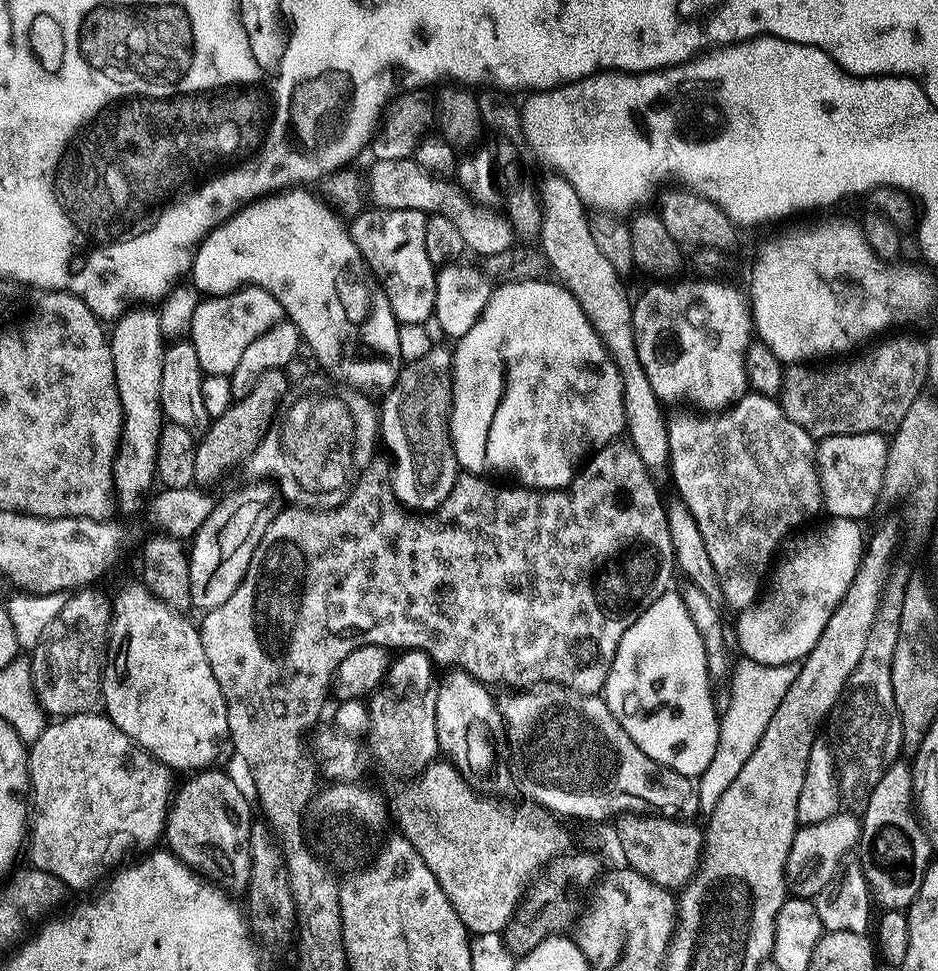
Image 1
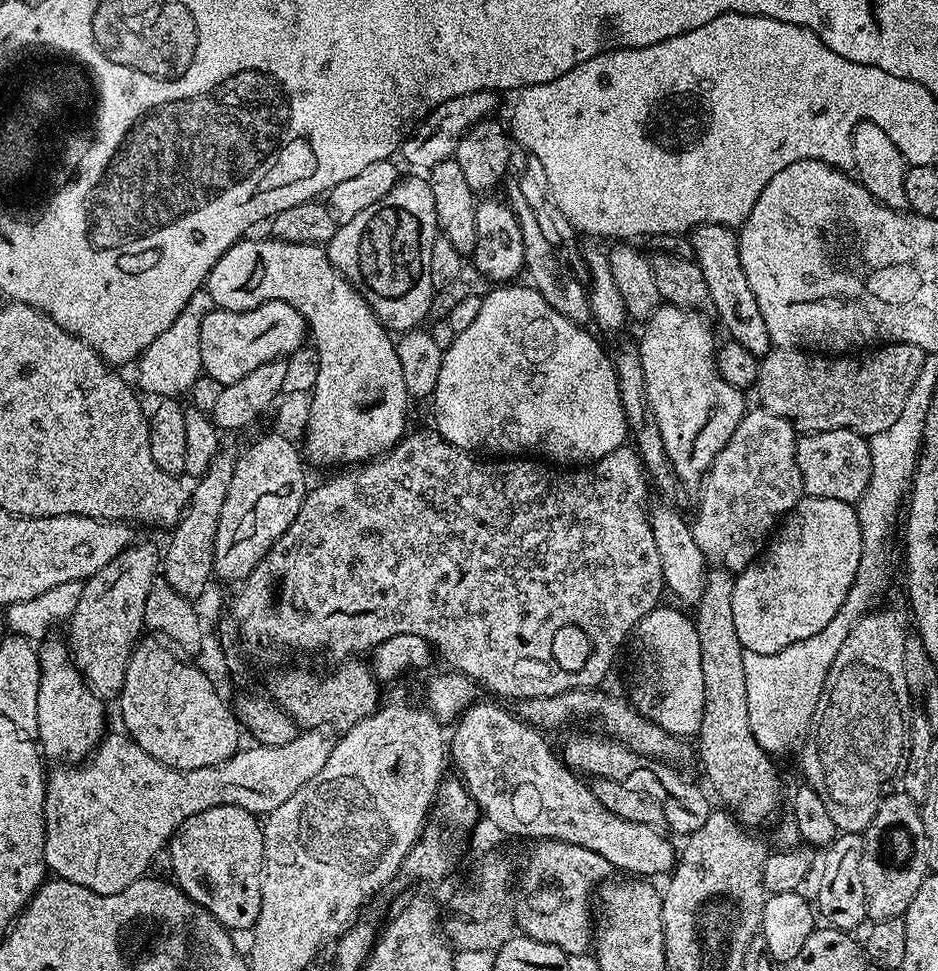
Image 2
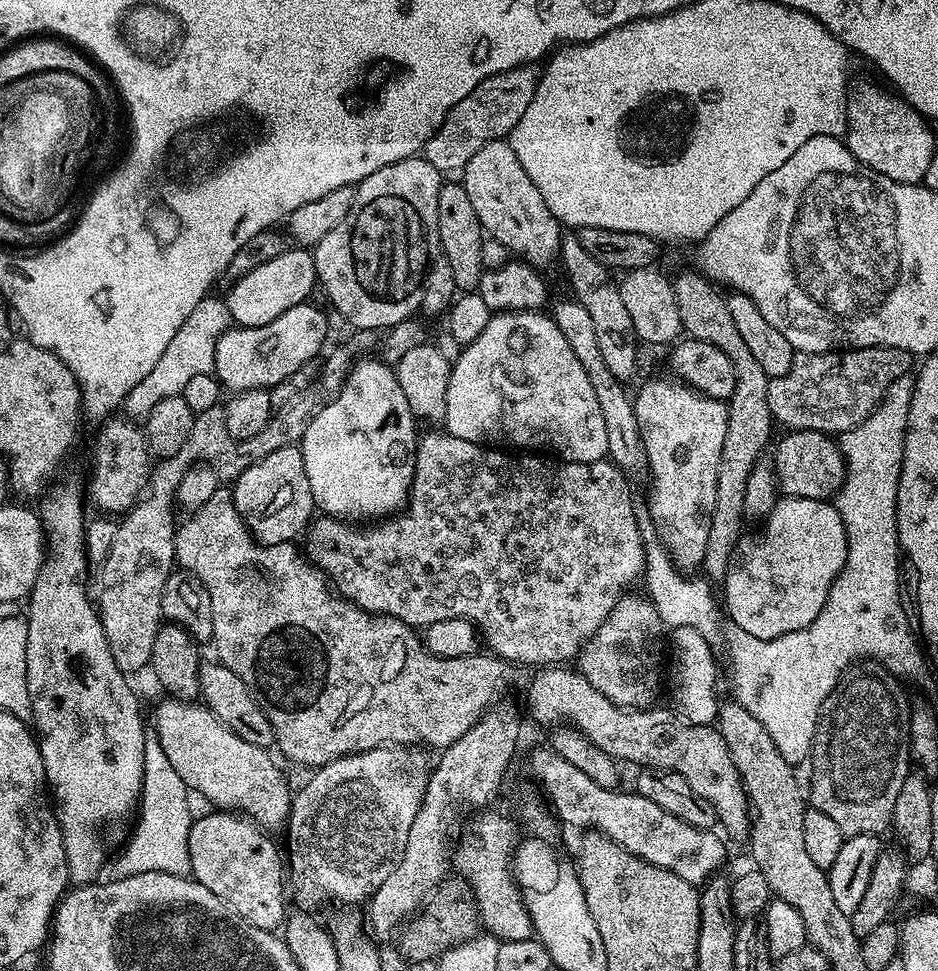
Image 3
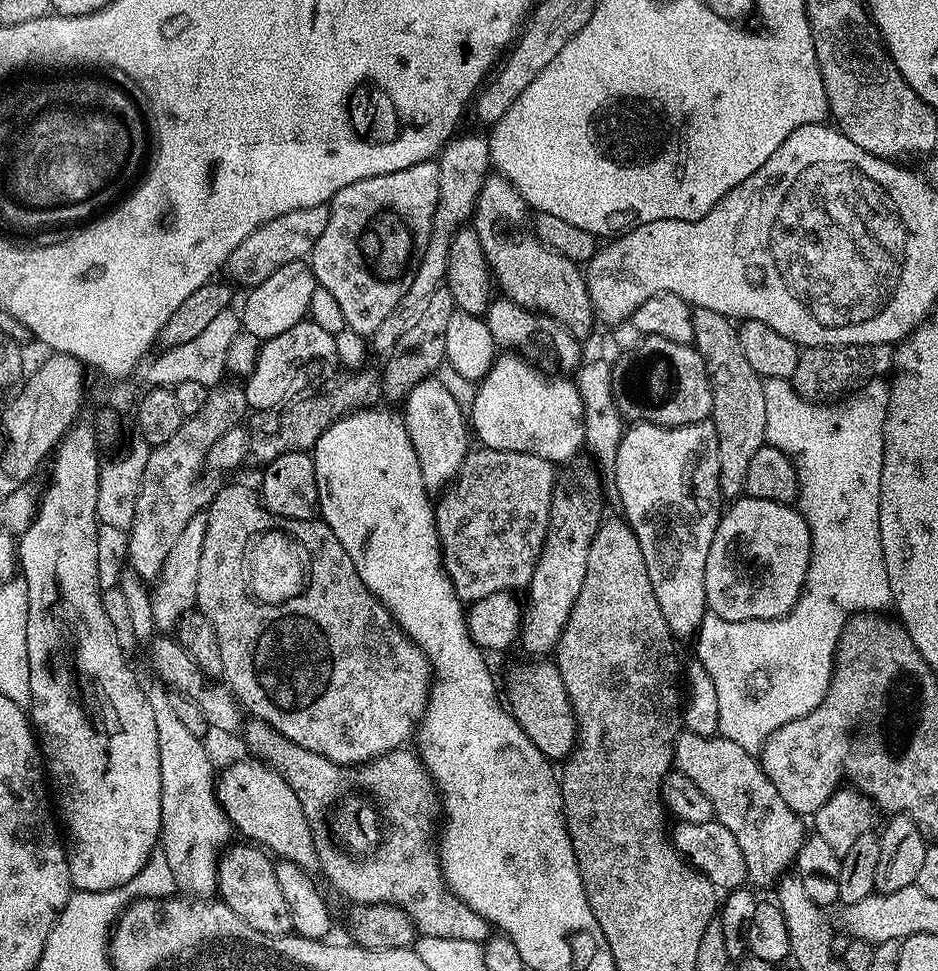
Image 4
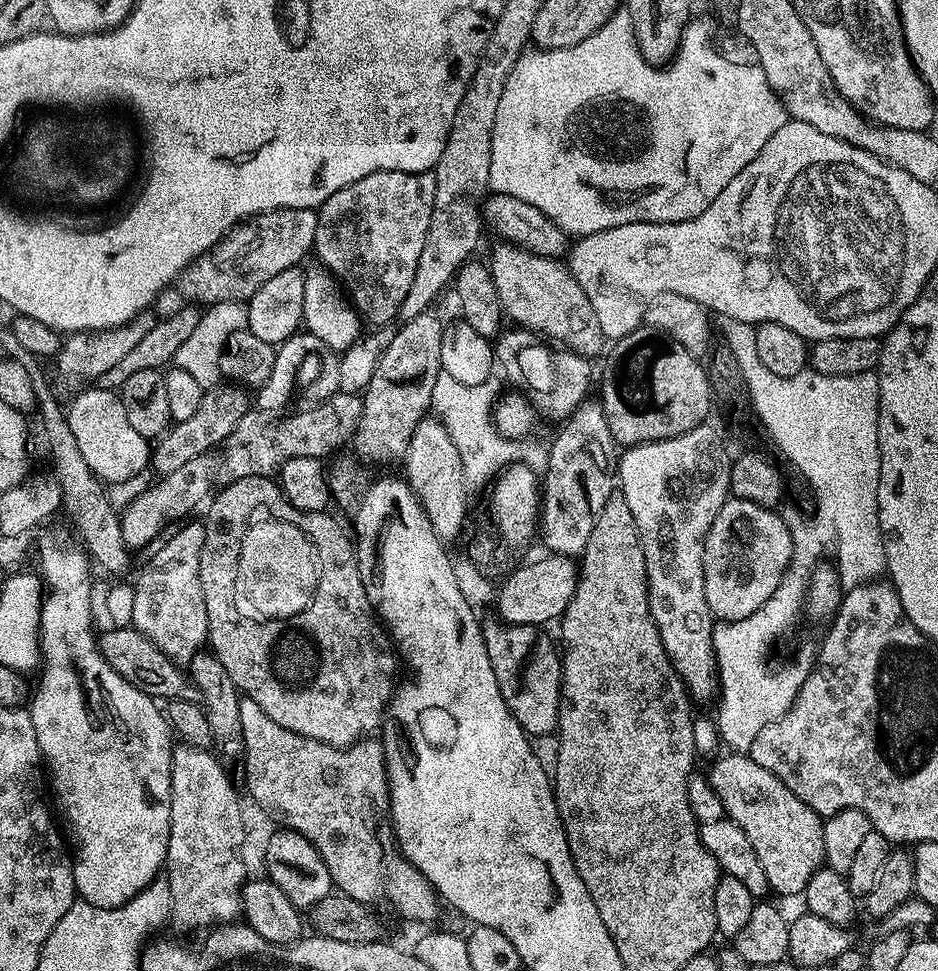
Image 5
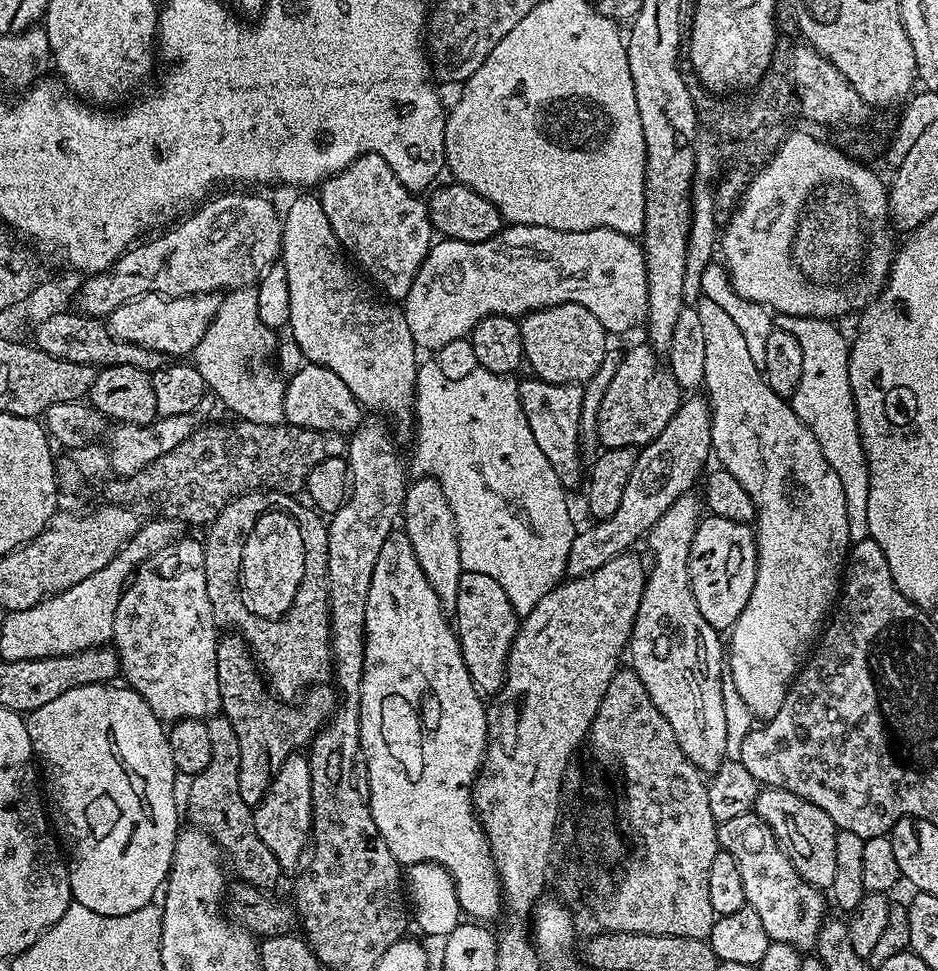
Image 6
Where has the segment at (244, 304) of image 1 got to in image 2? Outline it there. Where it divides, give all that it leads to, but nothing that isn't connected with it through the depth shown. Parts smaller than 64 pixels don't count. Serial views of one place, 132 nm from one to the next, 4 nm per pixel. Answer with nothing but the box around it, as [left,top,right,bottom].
[203,300,310,385]

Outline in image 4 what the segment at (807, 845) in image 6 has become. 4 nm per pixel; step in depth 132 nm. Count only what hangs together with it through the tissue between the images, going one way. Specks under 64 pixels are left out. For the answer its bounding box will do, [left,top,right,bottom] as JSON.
[674,730,806,889]

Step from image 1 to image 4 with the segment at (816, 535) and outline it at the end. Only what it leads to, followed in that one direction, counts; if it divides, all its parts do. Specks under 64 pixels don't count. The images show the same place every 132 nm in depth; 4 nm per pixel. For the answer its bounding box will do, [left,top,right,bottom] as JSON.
[706,494,812,622]

